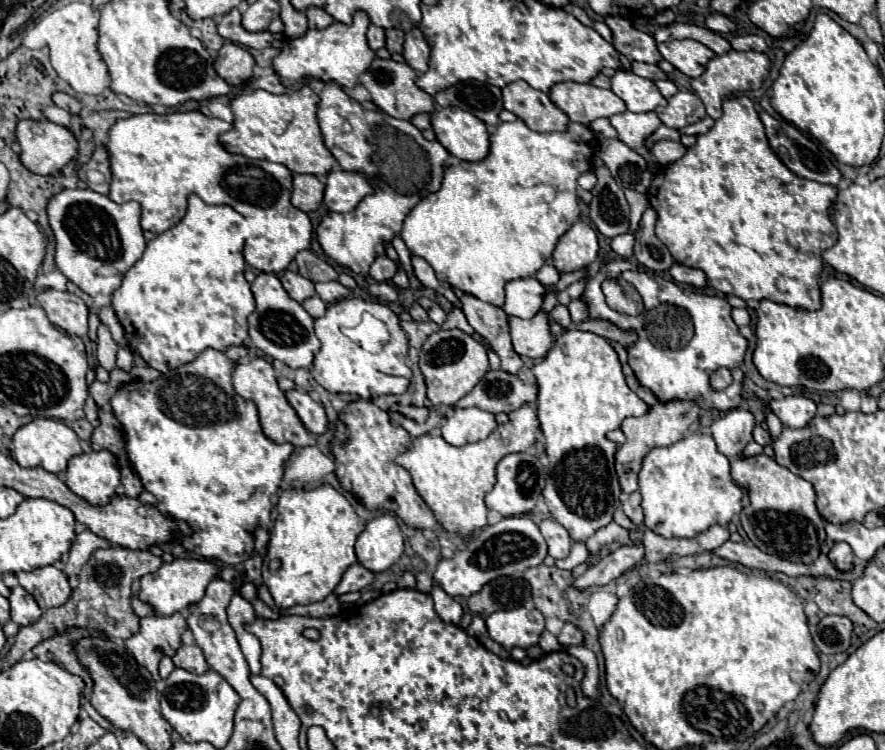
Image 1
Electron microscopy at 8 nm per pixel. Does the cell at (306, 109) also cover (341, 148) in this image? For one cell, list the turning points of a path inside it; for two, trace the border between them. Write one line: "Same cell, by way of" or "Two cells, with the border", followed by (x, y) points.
Two cells, with the border (317, 92), (319, 96), (317, 117), (322, 138), (326, 148), (337, 160), (337, 166)

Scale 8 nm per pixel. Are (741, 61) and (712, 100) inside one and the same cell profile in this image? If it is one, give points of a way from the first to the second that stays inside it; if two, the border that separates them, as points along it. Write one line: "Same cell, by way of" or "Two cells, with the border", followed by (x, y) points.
Same cell, by way of (716, 95)

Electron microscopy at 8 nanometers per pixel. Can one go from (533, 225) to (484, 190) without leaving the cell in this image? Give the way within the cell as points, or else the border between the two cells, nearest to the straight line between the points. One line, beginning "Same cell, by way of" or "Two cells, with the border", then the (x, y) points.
Same cell, by way of (515, 210)

